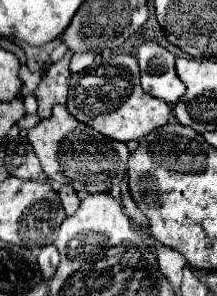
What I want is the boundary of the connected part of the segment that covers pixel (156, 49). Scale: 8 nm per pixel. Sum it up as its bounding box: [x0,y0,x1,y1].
[136,42,184,106]

